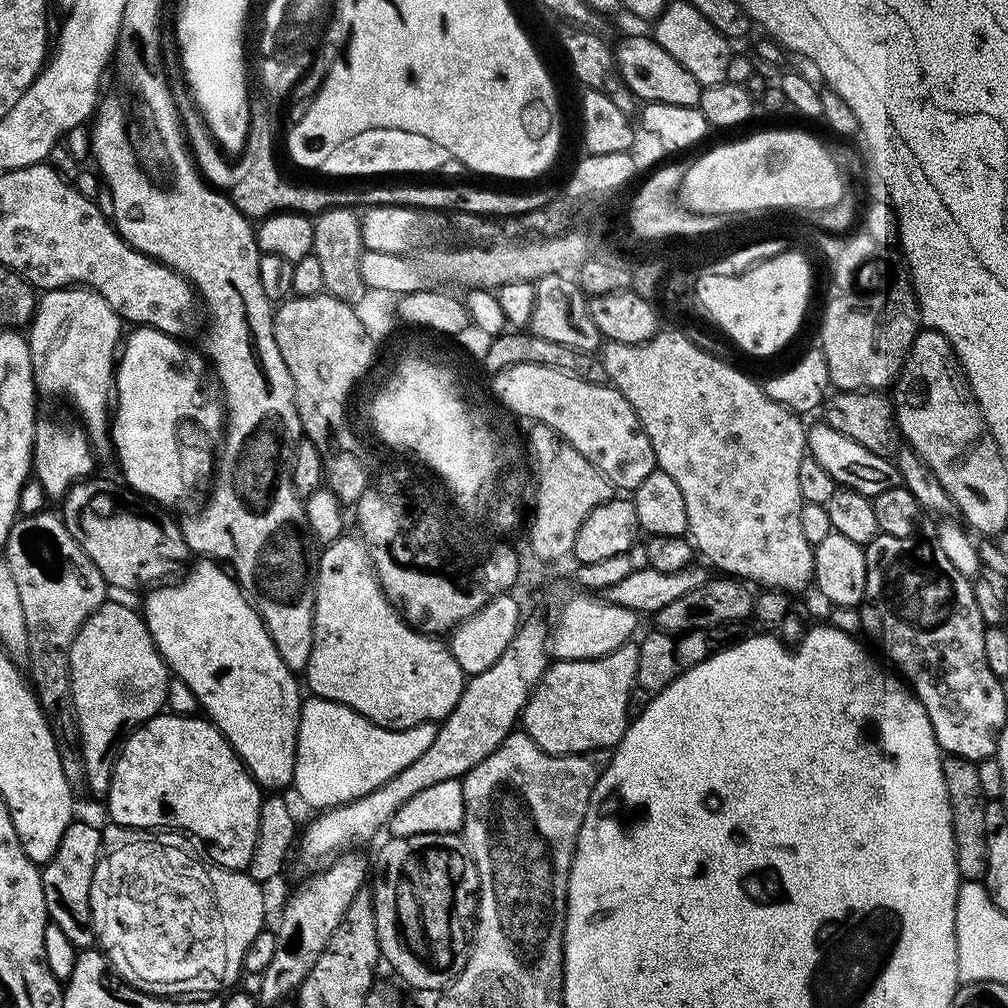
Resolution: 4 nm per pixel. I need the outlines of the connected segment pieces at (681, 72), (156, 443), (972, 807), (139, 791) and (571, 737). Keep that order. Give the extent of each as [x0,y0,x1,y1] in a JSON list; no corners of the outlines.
[[615,35,701,107],[110,326,226,504],[942,755,986,881],[106,712,262,870],[523,642,639,756]]

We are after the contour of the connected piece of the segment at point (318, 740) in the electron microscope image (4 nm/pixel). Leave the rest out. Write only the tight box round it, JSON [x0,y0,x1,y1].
[294,696,437,810]

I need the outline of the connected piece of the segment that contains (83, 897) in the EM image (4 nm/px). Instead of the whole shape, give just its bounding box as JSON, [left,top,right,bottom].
[40,820,102,950]

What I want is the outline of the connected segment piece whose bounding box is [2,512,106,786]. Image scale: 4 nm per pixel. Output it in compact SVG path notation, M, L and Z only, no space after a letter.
M36 512L33 516L21 515L10 530L7 542L2 545L2 556L10 566L10 574L14 574L14 583L18 586L18 594L22 598L22 614L26 614L28 660L30 665L32 664L30 680L34 685L36 698L52 726L56 749L68 783L73 786L83 785L84 762L80 755L80 733L76 731L76 710L72 707L72 671L68 669L68 649L72 647L78 630L105 604L104 579L98 566L94 566L82 546L74 542L70 530L57 513L56 516L52 512Z

